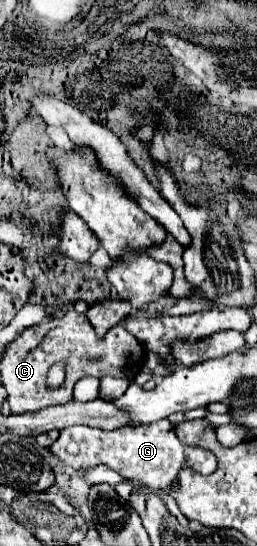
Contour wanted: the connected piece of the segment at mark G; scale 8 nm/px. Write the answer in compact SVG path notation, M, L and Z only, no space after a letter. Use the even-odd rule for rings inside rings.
M169 419L155 421L153 425L143 427L119 427L115 431L103 431L87 425L73 425L61 431L57 443L51 447L51 453L61 459L67 469L77 471L83 467L95 467L99 463L111 467L121 477L131 481L141 481L151 489L167 489L179 475L179 467L191 467L201 475L209 475L217 469L217 457L213 451L185 445L173 433Z

